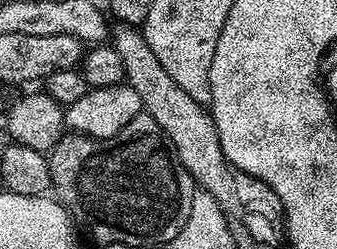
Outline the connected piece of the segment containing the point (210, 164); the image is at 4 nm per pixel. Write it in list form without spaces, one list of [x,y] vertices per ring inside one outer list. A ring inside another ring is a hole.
[[[117,23],[111,31],[111,45],[121,54],[125,82],[139,93],[144,114],[150,115],[163,129],[169,139],[169,146],[177,152],[177,159],[185,167],[185,172],[192,178],[198,188],[211,193],[223,209],[223,217],[227,221],[227,229],[235,225],[239,217],[259,217],[265,213],[276,216],[279,211],[279,200],[273,190],[263,181],[243,173],[225,156],[219,141],[217,126],[212,114],[193,97],[183,93],[163,65],[159,65],[159,57],[151,53],[151,45],[147,45],[144,34],[136,26],[127,23]]]

